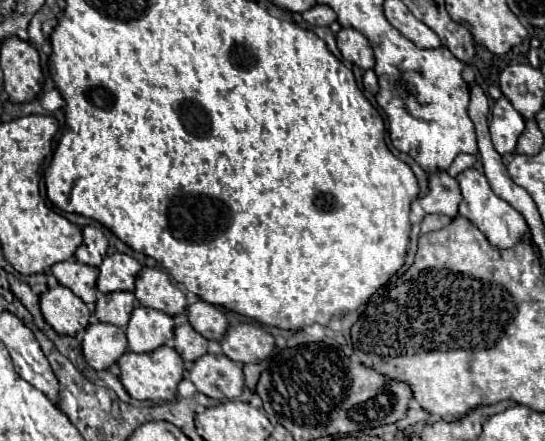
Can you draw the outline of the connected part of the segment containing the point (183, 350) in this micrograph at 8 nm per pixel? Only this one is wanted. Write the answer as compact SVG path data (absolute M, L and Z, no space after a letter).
M182 323L174 329L174 349L186 361L196 361L206 353L206 339L192 329L190 323Z

